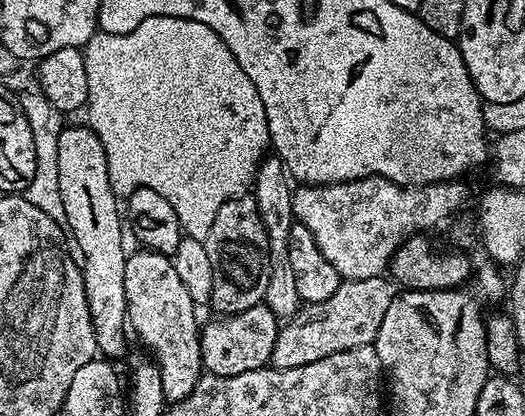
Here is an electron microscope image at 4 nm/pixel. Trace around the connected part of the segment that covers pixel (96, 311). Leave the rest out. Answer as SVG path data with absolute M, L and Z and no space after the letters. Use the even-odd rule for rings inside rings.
M65 126L62 130L58 141L58 184L62 190L62 206L66 210L63 223L74 241L74 247L82 250L86 258L82 271L90 322L94 326L96 351L101 357L117 358L116 356L122 355L127 350L129 336L126 331L128 324L126 302L128 256L126 251L124 252L126 228L122 223L121 205L120 208L116 205L117 194L110 186L106 150L102 150L102 142L91 128Z

